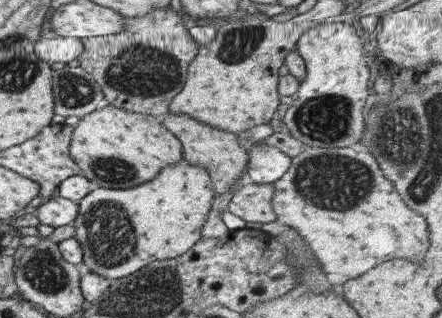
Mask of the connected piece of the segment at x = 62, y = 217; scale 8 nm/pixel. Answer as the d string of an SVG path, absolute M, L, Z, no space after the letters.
M56 196L45 199L43 204L39 205L33 211L39 223L57 228L71 224L74 221L74 217L78 215L78 206L77 202Z

